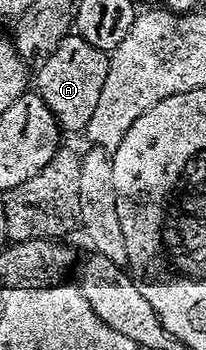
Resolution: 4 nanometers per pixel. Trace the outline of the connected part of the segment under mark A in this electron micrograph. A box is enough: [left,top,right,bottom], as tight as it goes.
[34,35,109,134]

